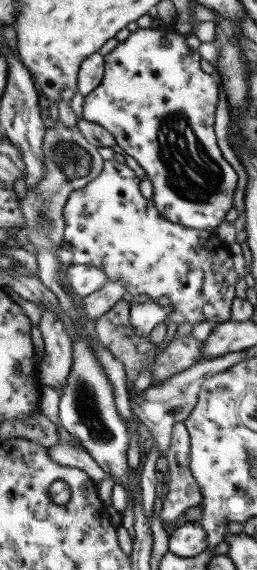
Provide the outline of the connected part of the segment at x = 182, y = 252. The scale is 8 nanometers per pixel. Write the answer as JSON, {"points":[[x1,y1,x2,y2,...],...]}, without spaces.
{"points":[[121,158,106,160,102,175,86,188,72,193,66,205,66,244,76,254,75,264,104,268,108,279,124,281,130,294,147,294,154,302,158,302,161,296,168,296,169,305,174,306,174,310,164,320,166,328,171,321,177,326,184,322,194,326,204,320,222,323,231,320,236,294,234,286,239,277,225,242,211,230,188,228,166,219,155,202,142,196,138,176]]}

